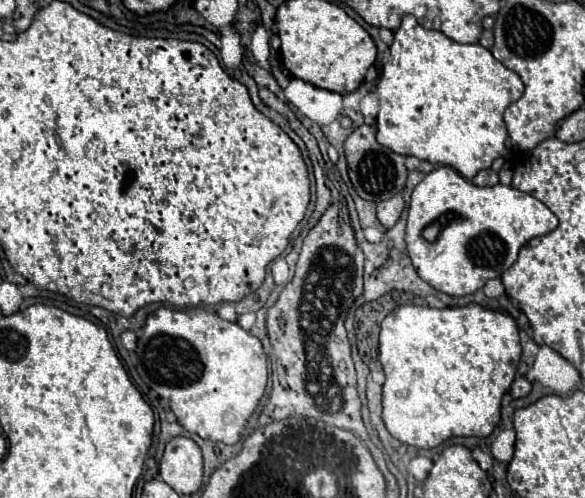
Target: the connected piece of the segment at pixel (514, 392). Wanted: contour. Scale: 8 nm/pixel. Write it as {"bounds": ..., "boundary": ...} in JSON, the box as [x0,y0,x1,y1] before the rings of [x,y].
{"bounds":[509,378,531,398],"boundary":[[[517,378],[513,384],[511,384],[511,388],[509,388],[509,394],[513,396],[513,398],[523,398],[523,396],[527,396],[531,392],[531,382],[527,380],[527,378]]]}

